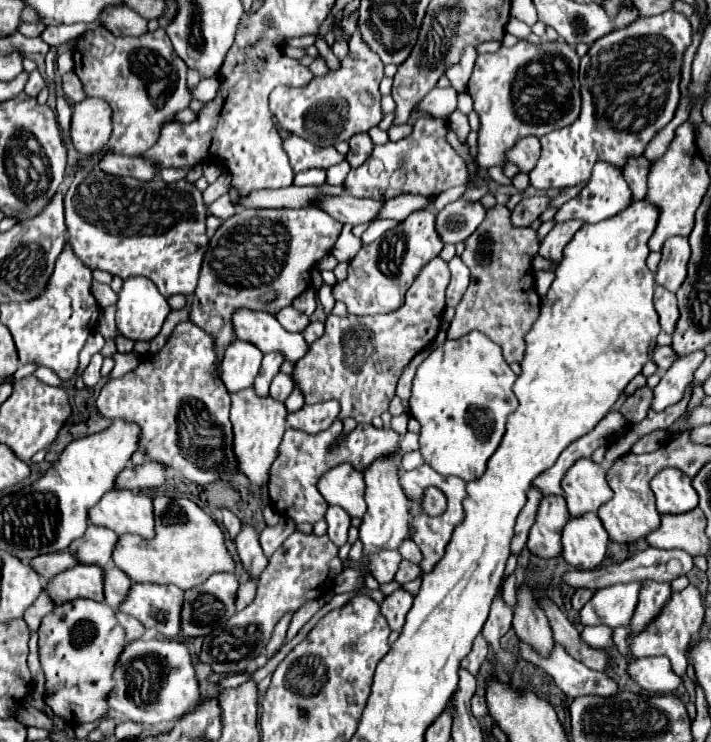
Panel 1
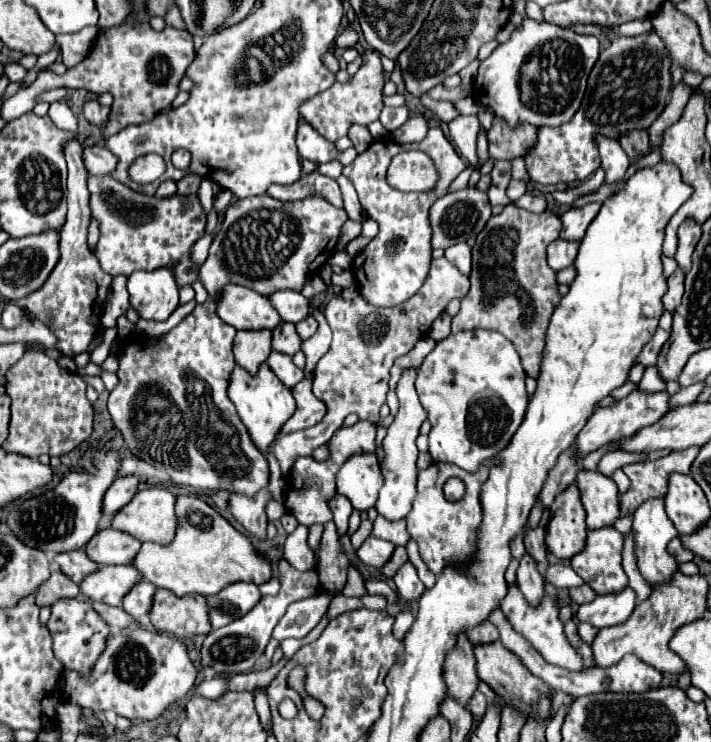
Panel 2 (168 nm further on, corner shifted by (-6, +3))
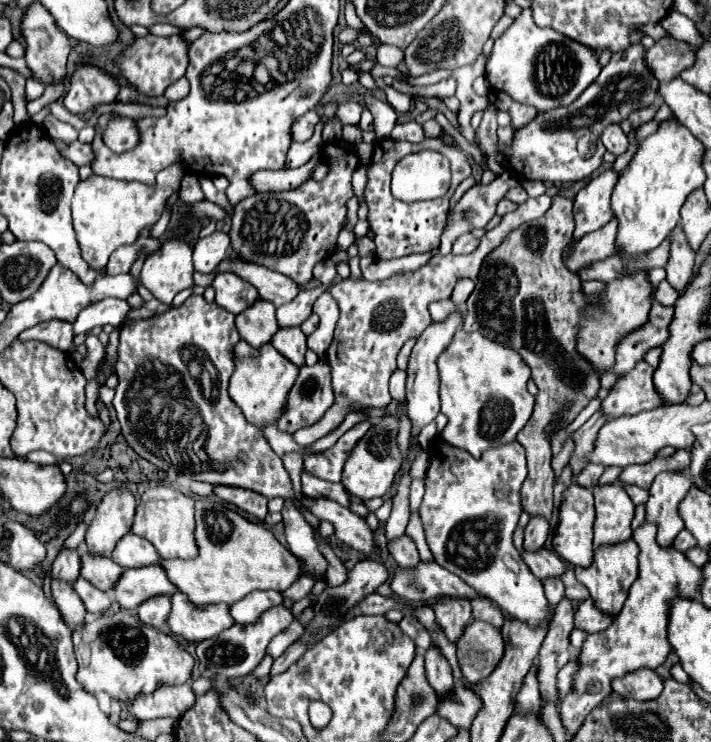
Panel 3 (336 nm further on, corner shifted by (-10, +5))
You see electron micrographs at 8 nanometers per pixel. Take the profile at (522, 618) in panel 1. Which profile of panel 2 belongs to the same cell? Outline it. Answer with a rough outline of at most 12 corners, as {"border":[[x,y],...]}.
{"border":[[530,553],[518,565],[518,587],[530,605],[544,595],[544,579]]}

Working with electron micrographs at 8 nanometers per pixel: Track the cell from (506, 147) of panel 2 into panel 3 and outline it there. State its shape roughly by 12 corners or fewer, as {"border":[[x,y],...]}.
{"border":[[496,93],[500,109],[512,117],[512,129],[520,129],[536,117],[534,107],[522,107]]}

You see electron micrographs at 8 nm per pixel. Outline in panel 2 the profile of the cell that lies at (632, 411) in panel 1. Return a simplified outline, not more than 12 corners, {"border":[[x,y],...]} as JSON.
{"border":[[646,367],[638,387],[654,393],[664,391],[666,383],[656,367]]}

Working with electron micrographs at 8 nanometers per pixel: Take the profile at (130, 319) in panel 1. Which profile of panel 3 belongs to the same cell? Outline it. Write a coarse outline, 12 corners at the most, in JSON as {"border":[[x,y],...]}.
{"border":[[164,241],[142,285],[164,305],[192,287],[192,249]]}

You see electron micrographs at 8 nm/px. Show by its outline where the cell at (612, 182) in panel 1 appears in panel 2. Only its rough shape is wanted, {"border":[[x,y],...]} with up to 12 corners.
{"border":[[598,137],[604,183],[620,181],[630,165],[620,141]]}

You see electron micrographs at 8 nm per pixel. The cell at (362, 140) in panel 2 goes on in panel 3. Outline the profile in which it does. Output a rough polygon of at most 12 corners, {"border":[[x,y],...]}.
{"border":[[340,103],[336,115],[344,125],[358,125],[362,107]]}

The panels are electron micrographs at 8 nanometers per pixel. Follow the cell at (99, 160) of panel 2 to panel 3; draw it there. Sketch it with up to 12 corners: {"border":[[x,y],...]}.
{"border":[[56,143],[78,167],[92,165],[96,153],[90,143]]}

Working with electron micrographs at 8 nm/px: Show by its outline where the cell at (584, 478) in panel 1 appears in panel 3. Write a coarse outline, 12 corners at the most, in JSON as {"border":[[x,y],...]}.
{"border":[[596,485],[594,545],[632,537],[634,503],[620,487]]}

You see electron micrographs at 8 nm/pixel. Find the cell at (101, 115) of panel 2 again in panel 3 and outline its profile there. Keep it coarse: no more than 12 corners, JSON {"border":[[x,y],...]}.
{"border":[[96,67],[74,71],[64,107],[88,113],[114,103],[120,87]]}

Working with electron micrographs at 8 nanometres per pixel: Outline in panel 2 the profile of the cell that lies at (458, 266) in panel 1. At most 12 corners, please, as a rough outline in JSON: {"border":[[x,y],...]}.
{"border":[[466,243],[446,249],[446,259],[462,273],[470,273],[470,247]]}

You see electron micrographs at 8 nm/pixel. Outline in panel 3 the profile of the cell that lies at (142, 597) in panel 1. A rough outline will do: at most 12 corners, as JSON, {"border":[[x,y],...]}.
{"border":[[172,597],[166,619],[174,635],[204,641],[234,625],[226,603],[196,607]]}

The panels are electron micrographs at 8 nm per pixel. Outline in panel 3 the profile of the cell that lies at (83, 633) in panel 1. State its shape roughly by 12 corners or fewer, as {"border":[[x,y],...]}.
{"border":[[52,581],[54,603],[72,631],[82,627],[86,607],[72,585]]}

